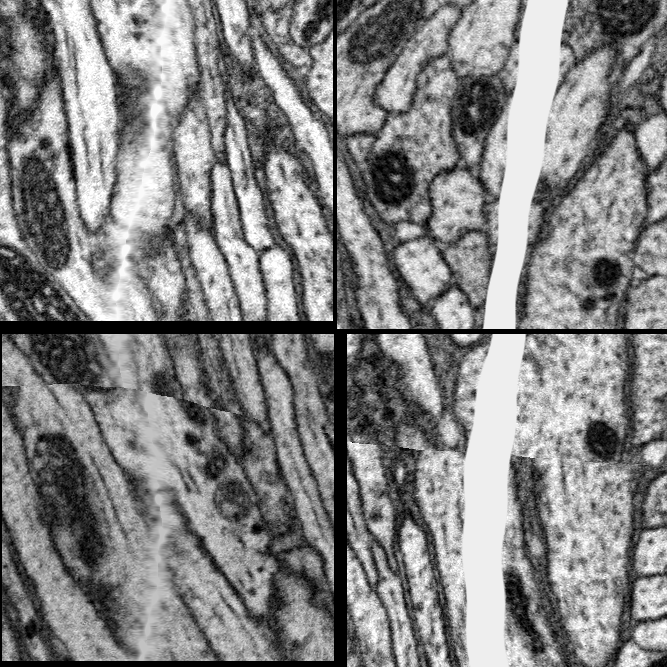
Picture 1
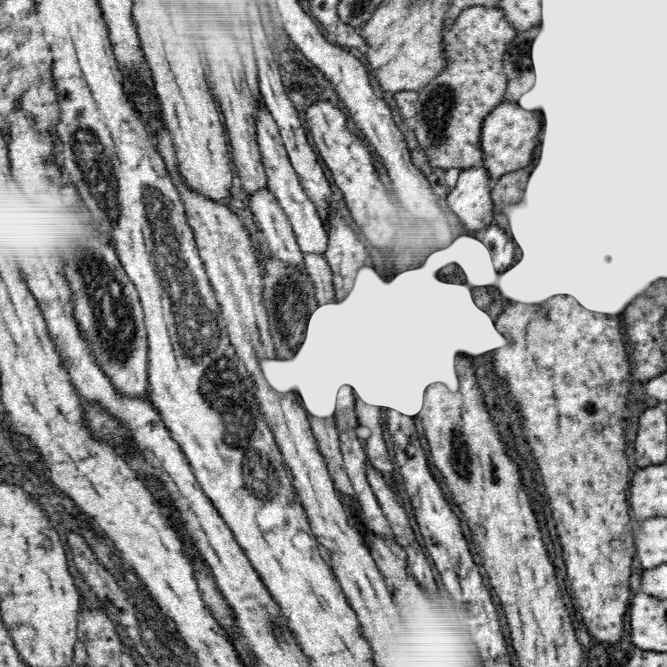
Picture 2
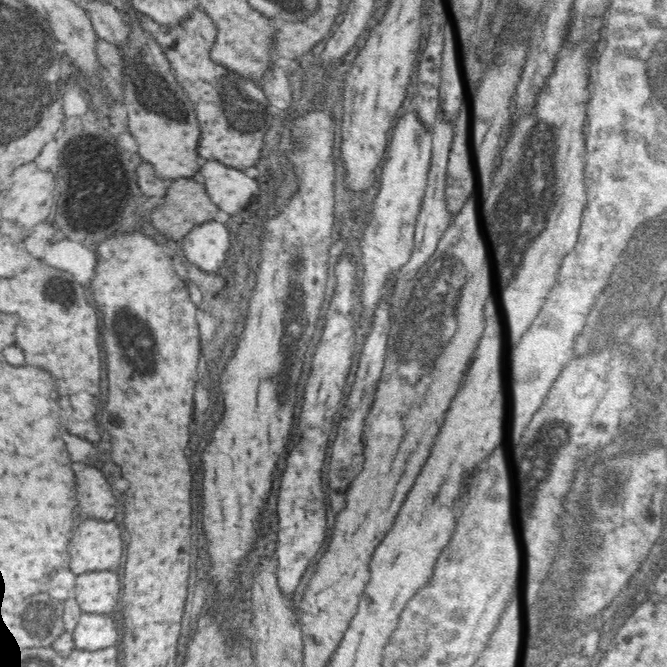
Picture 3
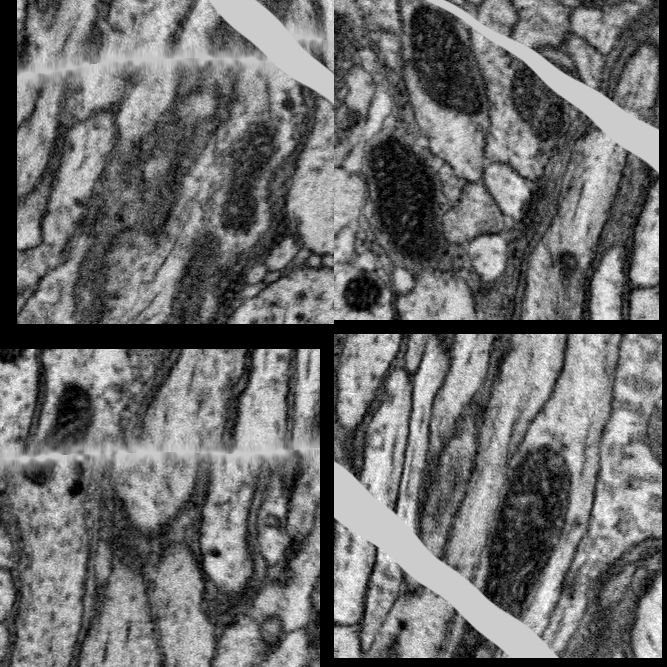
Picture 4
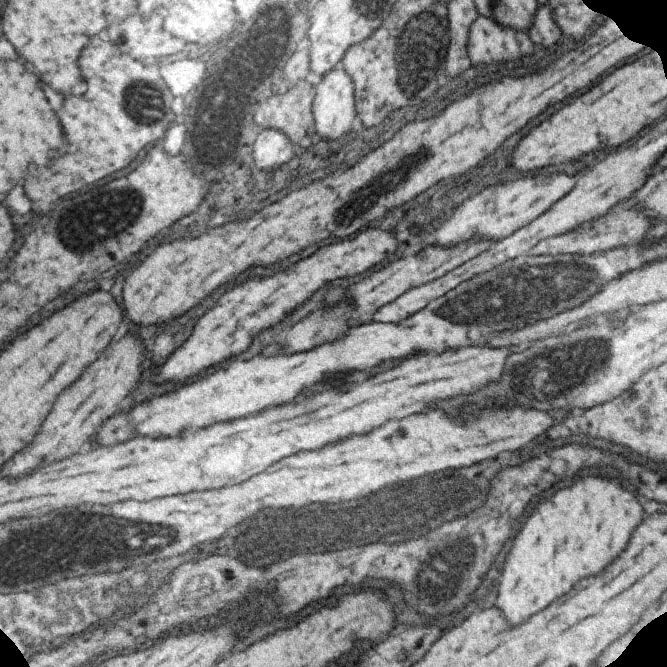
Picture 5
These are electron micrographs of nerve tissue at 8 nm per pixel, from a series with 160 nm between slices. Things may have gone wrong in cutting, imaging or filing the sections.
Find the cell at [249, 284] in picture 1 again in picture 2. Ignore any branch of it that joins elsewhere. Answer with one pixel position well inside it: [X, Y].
[283, 182]

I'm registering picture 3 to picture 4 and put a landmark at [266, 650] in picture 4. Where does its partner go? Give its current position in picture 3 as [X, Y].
[334, 589]

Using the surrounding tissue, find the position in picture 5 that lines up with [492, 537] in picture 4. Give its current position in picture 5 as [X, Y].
[512, 359]

